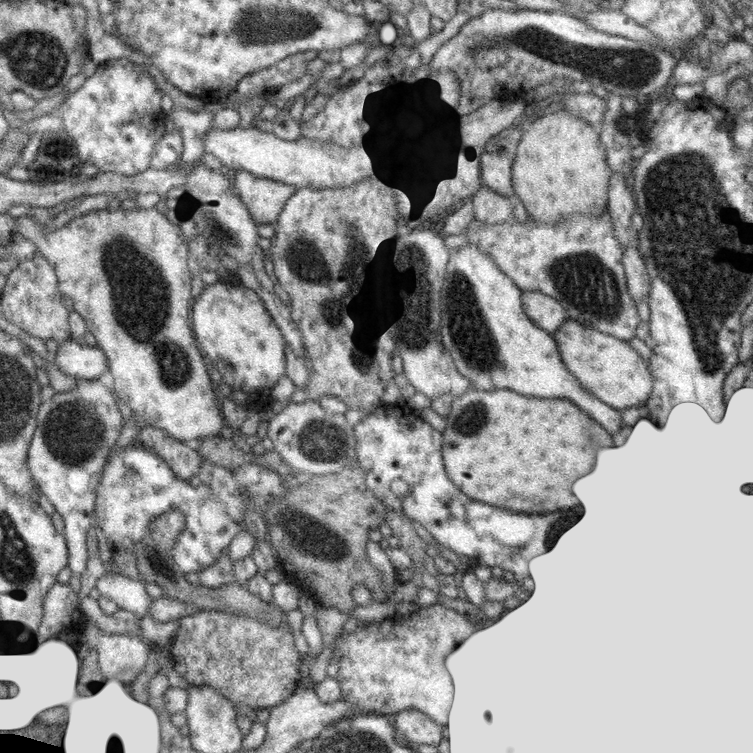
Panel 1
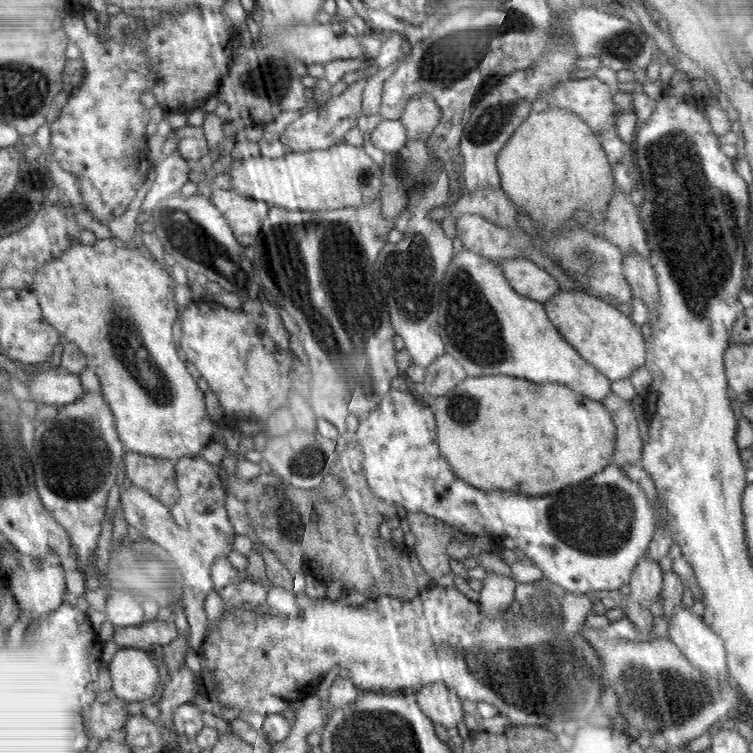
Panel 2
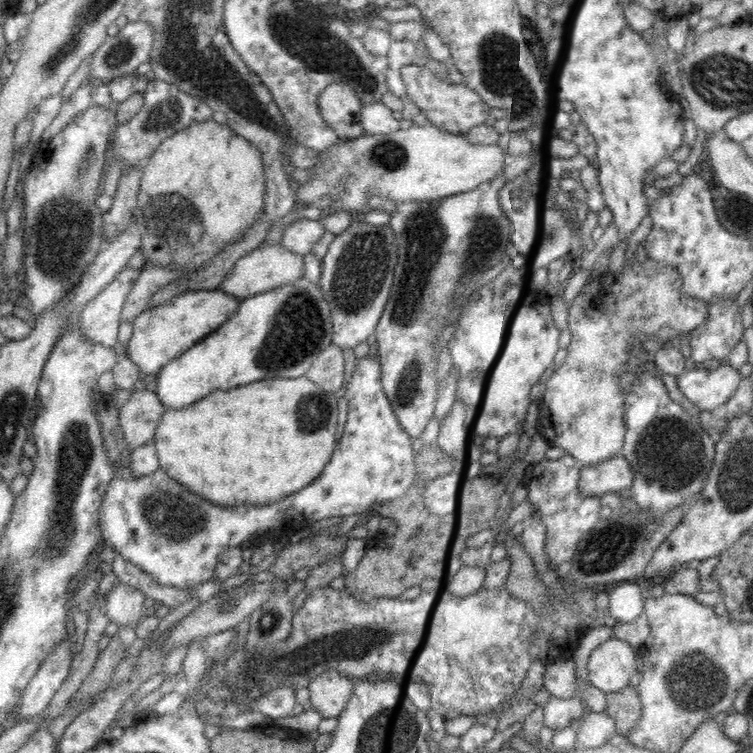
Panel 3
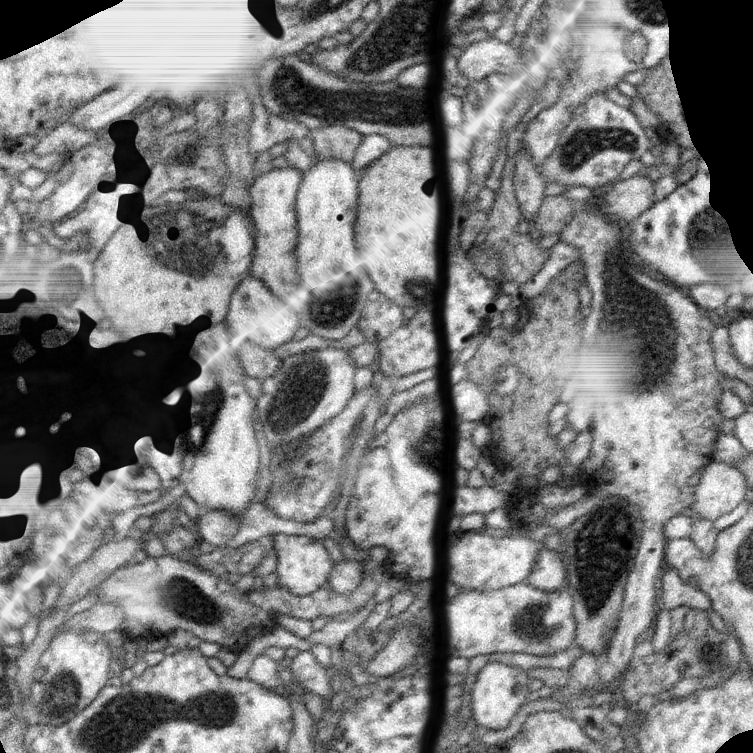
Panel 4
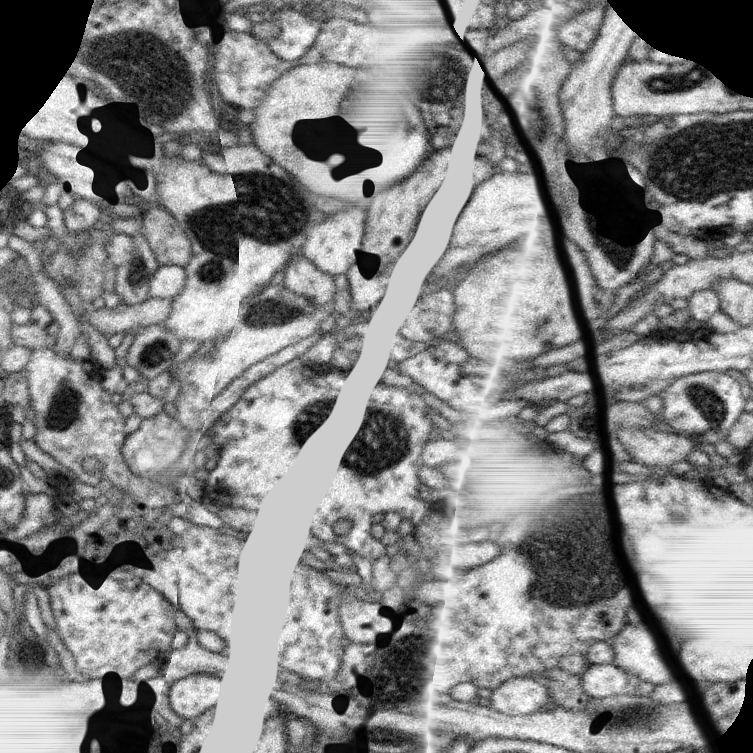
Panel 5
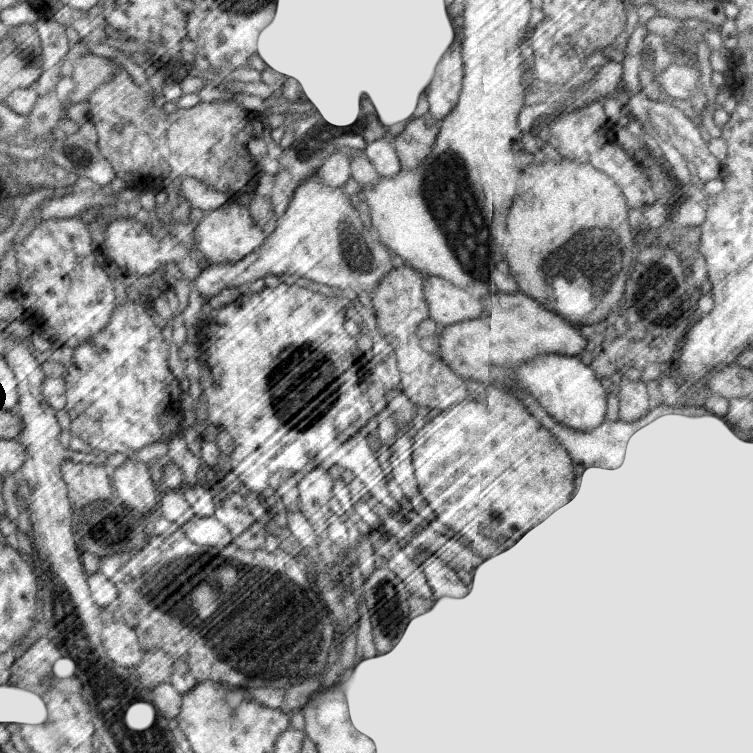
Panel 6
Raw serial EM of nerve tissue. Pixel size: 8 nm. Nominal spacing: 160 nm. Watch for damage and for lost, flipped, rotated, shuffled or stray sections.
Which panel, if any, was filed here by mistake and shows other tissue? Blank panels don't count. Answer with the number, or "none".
none

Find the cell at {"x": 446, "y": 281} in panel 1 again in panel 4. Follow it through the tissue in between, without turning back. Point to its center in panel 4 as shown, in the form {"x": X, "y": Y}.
{"x": 328, "y": 302}

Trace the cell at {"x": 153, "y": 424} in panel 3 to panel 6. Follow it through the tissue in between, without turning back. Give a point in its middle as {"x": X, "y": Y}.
{"x": 633, "y": 400}

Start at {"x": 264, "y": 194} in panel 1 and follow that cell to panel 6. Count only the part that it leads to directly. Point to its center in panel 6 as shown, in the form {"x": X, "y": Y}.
{"x": 225, "y": 235}

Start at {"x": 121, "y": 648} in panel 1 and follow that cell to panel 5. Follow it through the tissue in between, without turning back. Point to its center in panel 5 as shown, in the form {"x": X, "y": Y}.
{"x": 518, "y": 697}

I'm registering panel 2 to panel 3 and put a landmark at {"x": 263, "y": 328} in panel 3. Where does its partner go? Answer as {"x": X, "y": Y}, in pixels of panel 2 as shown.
{"x": 502, "y": 327}

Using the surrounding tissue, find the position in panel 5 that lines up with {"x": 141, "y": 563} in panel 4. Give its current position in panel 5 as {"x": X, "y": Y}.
{"x": 65, "y": 326}

